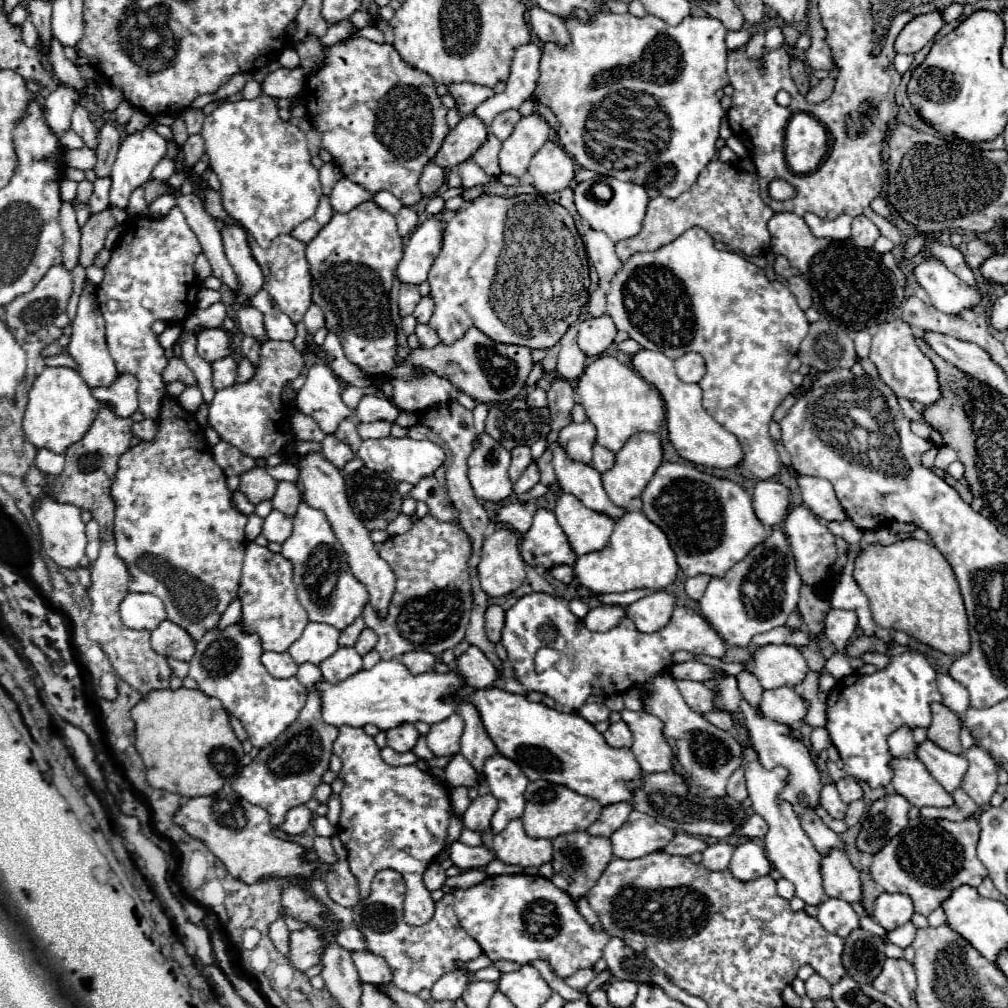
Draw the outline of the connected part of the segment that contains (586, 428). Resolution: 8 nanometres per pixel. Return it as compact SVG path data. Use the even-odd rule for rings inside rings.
M570 423L558 433L558 443L566 449L566 455L572 461L590 463L592 461L592 445L596 441L596 427L586 423Z

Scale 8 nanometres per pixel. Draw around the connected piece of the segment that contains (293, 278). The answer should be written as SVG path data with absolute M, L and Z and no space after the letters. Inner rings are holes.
M246 231L246 237L248 237L252 257L258 261L258 265L264 273L264 289L272 295L272 299L280 307L280 311L284 311L294 323L302 321L304 313L312 305L312 299L310 299L312 285L310 285L310 277L308 277L308 261L304 257L304 243L296 241L290 235L278 235L278 239L272 241L270 249L262 249L248 231Z

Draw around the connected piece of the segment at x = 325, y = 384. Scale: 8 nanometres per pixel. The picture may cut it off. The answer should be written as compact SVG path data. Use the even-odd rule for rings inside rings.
M318 363L308 369L306 383L296 393L296 409L310 415L324 433L336 433L340 421L354 415L354 411L340 399L340 393L340 379L328 365Z

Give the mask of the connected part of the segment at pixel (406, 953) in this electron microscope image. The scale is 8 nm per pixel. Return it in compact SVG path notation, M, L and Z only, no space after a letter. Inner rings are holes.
M386 869L376 873L372 881L372 893L366 899L362 899L356 907L352 907L354 923L366 937L368 949L386 959L396 987L408 993L430 989L440 975L456 971L456 961L468 963L482 953L480 945L458 925L458 917L452 905L454 903L452 893L444 893L444 897L436 903L436 915L426 925L420 927L412 927L404 921L402 903L404 903L404 879L400 877L400 873Z

